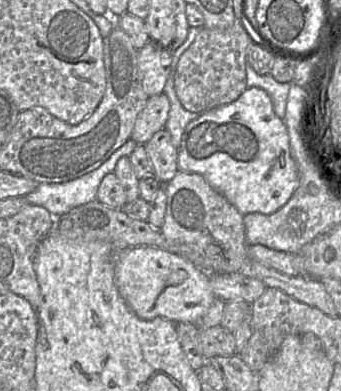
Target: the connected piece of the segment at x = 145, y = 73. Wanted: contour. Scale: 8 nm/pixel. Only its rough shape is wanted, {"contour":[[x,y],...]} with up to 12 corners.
{"contour":[[149,40],[138,51],[145,93],[162,94],[172,52]]}

